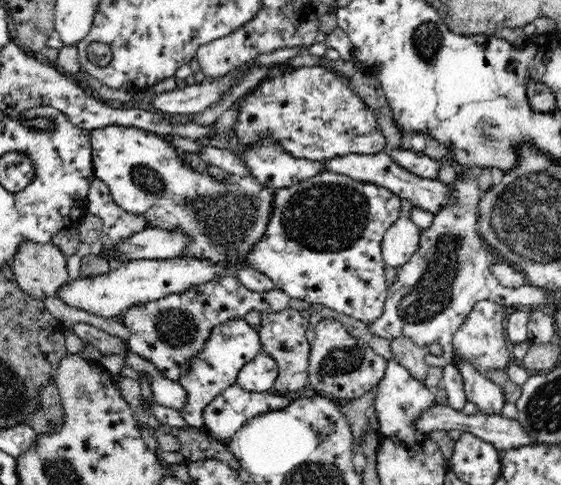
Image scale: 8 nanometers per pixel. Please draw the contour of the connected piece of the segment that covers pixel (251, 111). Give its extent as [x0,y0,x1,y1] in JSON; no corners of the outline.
[231,66,386,161]

